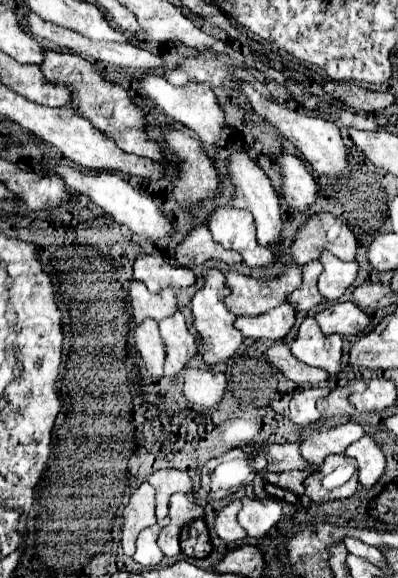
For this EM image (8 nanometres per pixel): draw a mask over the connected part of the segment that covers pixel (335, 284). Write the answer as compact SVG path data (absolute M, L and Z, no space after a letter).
M328 252L322 254L320 262L324 264L324 272L320 274L318 290L328 302L336 302L354 284L358 274L358 262L342 262Z

